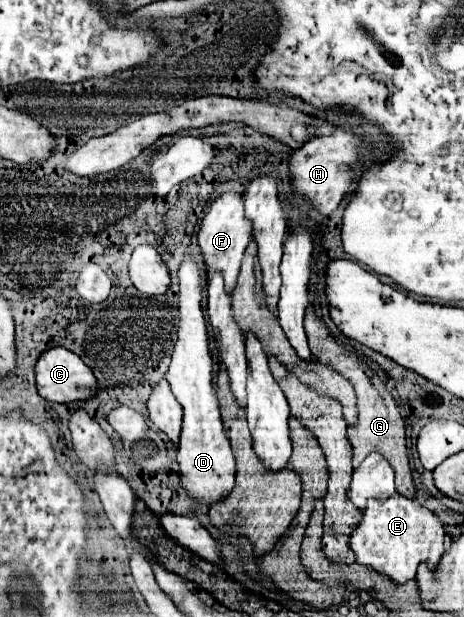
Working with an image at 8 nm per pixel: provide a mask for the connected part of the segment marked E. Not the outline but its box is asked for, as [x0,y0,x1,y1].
[349,493,445,585]

